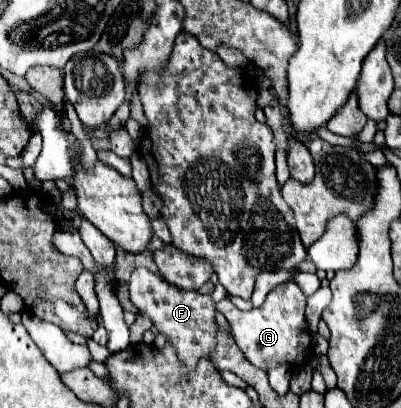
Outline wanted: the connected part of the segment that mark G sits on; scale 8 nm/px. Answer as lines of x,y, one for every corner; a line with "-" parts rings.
289,281
289,283
277,285
265,297
265,303
259,309
239,311
229,299
219,301
217,309
229,321
235,343
239,345
247,361
253,363
255,367
267,371
279,363
291,363
293,367
299,367
305,363
311,349
311,333
305,321
305,295
295,283

